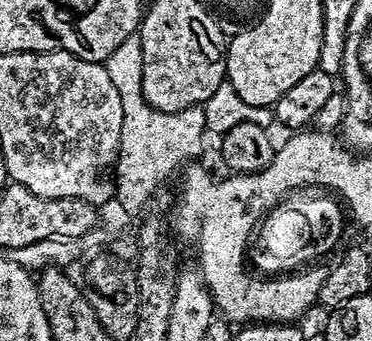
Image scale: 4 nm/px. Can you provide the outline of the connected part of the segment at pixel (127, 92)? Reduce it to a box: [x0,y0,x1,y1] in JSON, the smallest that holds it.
[104,38,207,215]

